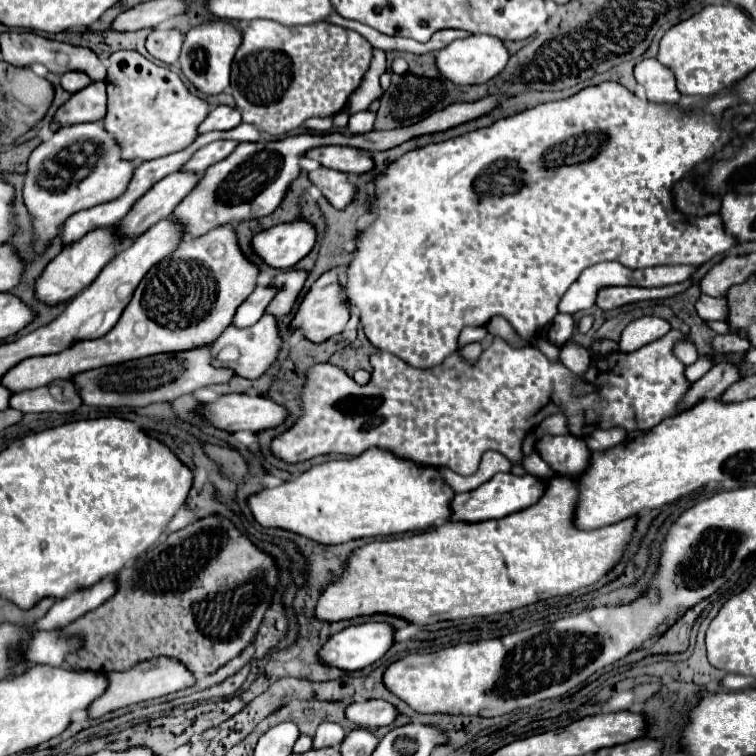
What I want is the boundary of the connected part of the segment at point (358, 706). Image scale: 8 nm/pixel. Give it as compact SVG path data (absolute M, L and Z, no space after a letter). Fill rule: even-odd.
M361 701L361 703L351 703L345 707L345 717L347 721L353 721L359 727L381 727L381 725L391 725L397 717L397 709L387 703L387 701Z

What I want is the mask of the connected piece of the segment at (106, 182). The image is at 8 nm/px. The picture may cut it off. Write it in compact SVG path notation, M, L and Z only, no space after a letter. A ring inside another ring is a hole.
M101 121L57 129L55 135L41 143L27 161L23 201L31 215L33 249L43 253L73 213L117 199L127 189L131 173L131 161L119 159L119 145L103 129Z

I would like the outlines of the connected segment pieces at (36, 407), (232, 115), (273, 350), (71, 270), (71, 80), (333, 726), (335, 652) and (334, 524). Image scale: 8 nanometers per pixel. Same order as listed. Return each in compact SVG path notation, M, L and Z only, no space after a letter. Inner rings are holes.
M39 387L15 393L11 397L11 407L23 413L71 413L81 407L81 397L77 393L69 393L69 401L59 403L49 395L49 387Z
M219 105L215 109L209 111L209 115L205 117L205 121L199 125L199 135L201 133L209 133L209 131L227 131L233 129L241 123L241 113L239 109L227 107L227 105Z
M263 315L255 325L251 327L245 327L245 329L237 329L233 325L229 325L215 341L213 341L213 347L211 347L211 363L215 367L227 367L233 371L233 375L237 377L245 377L245 379L257 379L261 377L267 367L273 365L273 361L277 359L277 353L279 353L279 327L277 327L277 319L273 315ZM225 347L233 347L239 351L239 357L233 359L233 361L225 361L221 363L219 359L219 353L221 349Z
M99 227L91 233L87 233L79 243L65 247L41 273L41 277L35 283L35 299L45 305L59 305L69 299L73 299L77 293L81 293L87 285L93 283L93 279L99 275L99 271L111 261L111 257L117 253L121 243L117 241L117 235L111 227Z
M65 73L61 75L61 87L69 93L77 93L83 87L87 87L91 83L91 79L85 73Z
M321 723L315 737L313 737L313 747L321 749L321 747L339 747L341 741L345 739L345 729L337 723Z
M367 621L361 625L351 625L339 633L335 633L317 653L319 661L329 667L337 667L341 671L361 671L381 659L387 649L393 645L393 627L389 623Z
M373 447L353 459L339 459L315 465L275 489L261 489L247 499L247 505L253 513L253 519L263 527L285 529L321 545L339 545L363 537L399 535L405 531L427 529L431 525L443 525L451 515L449 501L453 499L453 495L455 493L443 483L437 467L421 467L413 461L399 459L389 451Z

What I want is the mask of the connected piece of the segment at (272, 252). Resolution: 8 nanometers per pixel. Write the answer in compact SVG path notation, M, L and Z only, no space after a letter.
M307 221L281 223L251 239L253 253L273 269L291 269L315 243L315 229Z

